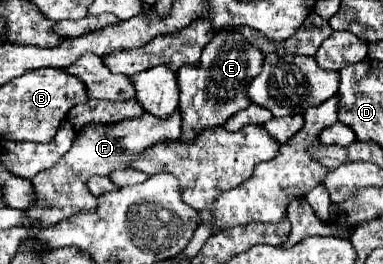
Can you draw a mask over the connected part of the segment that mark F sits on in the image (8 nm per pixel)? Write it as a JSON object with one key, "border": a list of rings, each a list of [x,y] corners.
{"border":[[[175,110],[167,120],[155,118],[153,114],[141,114],[139,118],[125,118],[121,122],[115,122],[111,126],[87,126],[77,132],[73,146],[69,148],[69,154],[57,162],[57,166],[37,174],[37,178],[31,178],[31,184],[35,188],[37,202],[25,210],[29,218],[37,218],[41,222],[41,228],[55,226],[61,220],[71,218],[77,212],[93,212],[97,198],[89,192],[87,182],[91,176],[109,176],[113,170],[129,168],[131,162],[135,162],[135,156],[145,152],[149,146],[155,146],[157,142],[177,140],[181,134],[181,114]]]}

